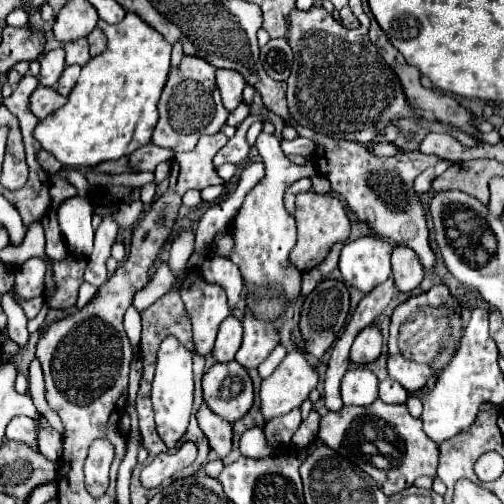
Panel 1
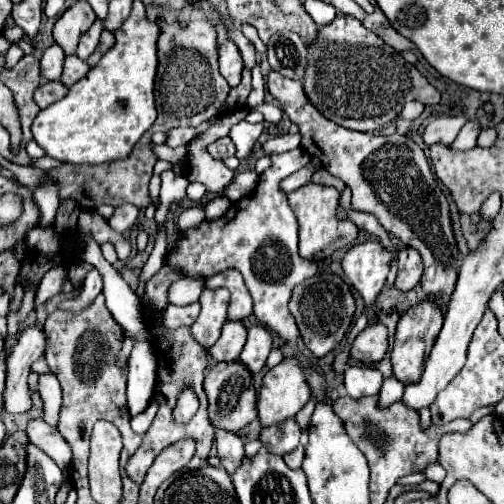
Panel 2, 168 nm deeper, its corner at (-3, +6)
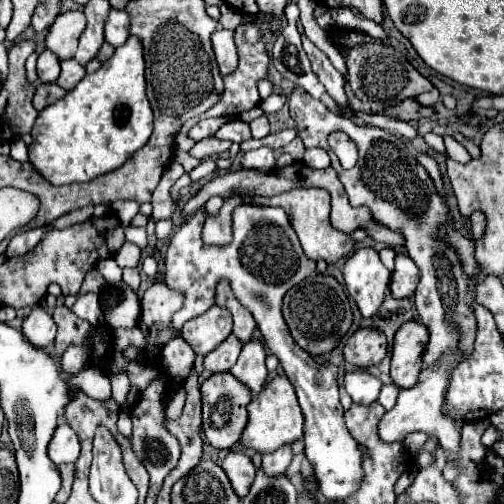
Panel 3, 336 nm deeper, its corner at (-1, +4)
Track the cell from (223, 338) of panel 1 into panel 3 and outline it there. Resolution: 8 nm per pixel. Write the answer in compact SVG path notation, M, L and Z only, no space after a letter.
M229 335L215 351L211 351L209 355L205 355L203 367L211 373L223 373L223 371L231 371L231 367L235 365L237 357L241 351L241 343L239 339L235 339L233 335Z

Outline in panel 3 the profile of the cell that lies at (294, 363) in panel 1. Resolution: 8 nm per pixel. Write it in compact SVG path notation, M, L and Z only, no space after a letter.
M277 375L271 383L267 383L265 389L251 399L247 411L249 421L241 435L241 445L245 445L247 449L265 455L277 451L277 447L291 445L303 437L303 413L299 409L293 385L289 383L289 379L285 379L285 375Z

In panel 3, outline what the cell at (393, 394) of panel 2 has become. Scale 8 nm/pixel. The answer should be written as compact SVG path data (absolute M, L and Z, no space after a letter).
M383 385L381 395L379 395L379 403L389 411L397 401L397 393L399 393L399 389L395 385Z

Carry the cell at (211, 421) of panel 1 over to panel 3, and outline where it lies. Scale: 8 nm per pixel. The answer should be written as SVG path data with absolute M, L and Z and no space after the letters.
M229 453L223 463L221 463L223 471L227 473L233 491L237 493L237 497L245 497L249 493L249 487L253 483L253 475L257 473L251 459L245 453Z

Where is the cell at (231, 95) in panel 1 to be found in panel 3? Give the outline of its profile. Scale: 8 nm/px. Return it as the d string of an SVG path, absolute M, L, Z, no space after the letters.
M219 27L211 39L213 39L213 51L219 63L219 71L221 75L229 75L237 67L237 49L233 41L233 31Z

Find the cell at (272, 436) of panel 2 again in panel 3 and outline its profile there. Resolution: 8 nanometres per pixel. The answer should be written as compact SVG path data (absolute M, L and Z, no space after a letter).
M285 445L285 447L277 449L275 453L263 455L265 475L285 475L291 459L293 459L293 455L291 455L291 445Z

